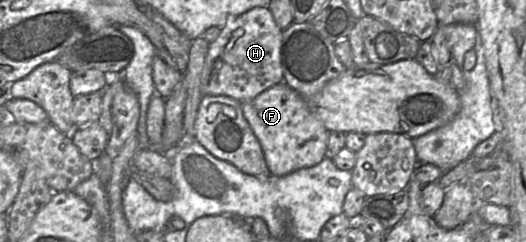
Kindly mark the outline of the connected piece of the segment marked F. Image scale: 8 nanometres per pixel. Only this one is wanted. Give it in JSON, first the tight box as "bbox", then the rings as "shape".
{"bbox":[242,82,328,176],"shape":[[[285,82],[242,103],[243,115],[258,139],[272,175],[285,176],[320,163],[327,155],[328,131],[311,111],[306,99]]]}

